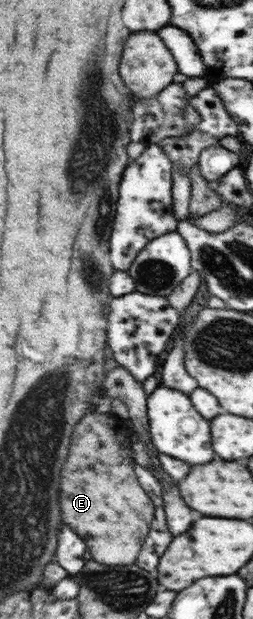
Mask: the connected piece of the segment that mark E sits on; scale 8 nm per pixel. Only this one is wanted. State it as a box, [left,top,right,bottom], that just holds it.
[62,413,155,565]

